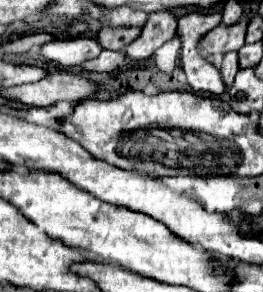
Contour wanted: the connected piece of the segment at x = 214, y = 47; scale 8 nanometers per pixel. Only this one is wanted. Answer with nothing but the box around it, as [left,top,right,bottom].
[198,18,246,56]

